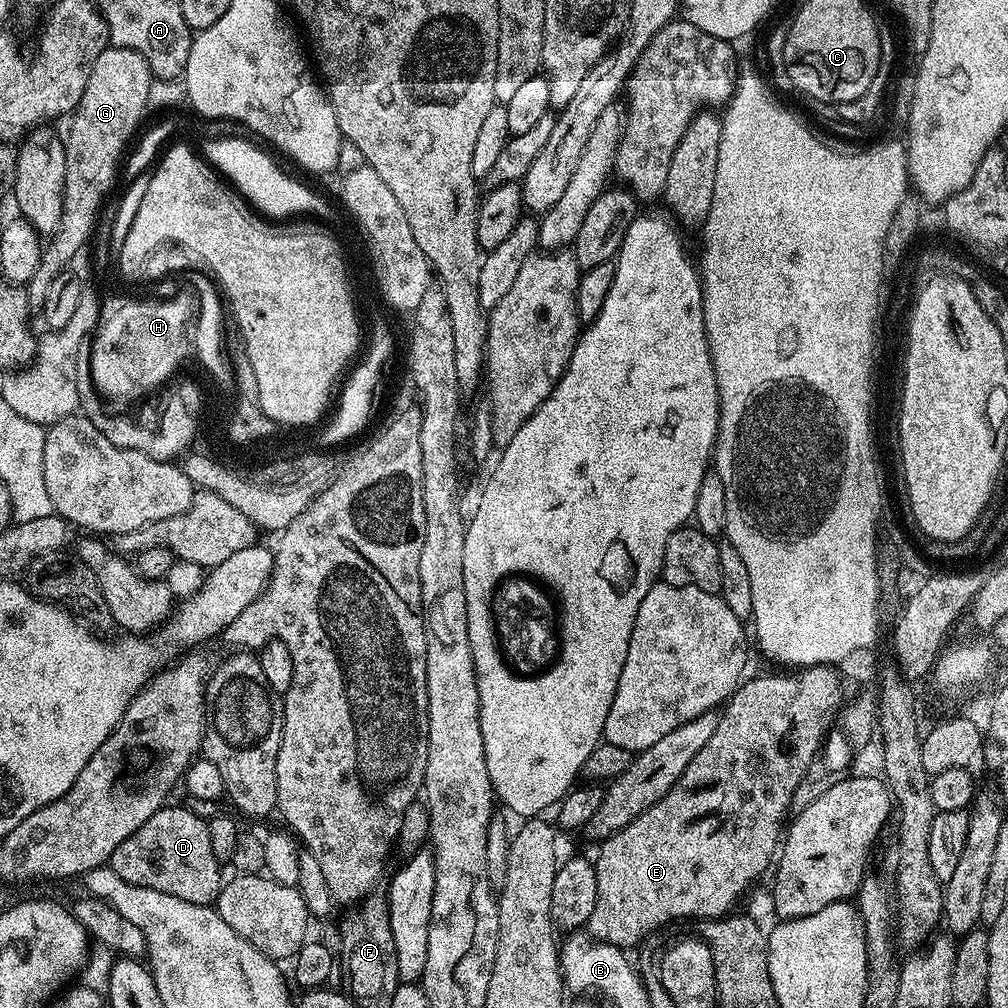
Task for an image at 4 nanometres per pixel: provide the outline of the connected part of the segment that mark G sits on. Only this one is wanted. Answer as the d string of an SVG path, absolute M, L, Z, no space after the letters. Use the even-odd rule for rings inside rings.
M109 46L98 54L94 62L94 70L90 70L90 78L86 81L86 90L82 90L80 105L75 112L71 113L70 121L72 125L68 128L68 136L64 140L64 153L66 154L66 178L64 179L64 197L62 198L62 216L56 231L51 233L46 247L43 249L40 265L34 270L34 274L26 285L28 294L28 307L32 310L40 310L44 307L46 290L50 290L50 282L60 276L68 264L80 252L80 247L89 243L96 225L96 217L100 212L100 205L104 199L113 191L112 183L116 180L116 167L122 164L122 157L125 155L128 143L132 140L132 135L136 132L136 127L140 124L140 119L144 116L144 111L149 111L150 105L148 95L154 77L146 58L129 48L117 48Z

